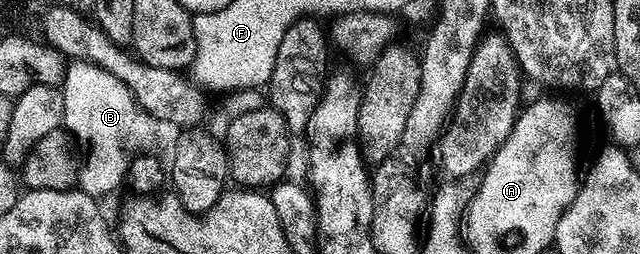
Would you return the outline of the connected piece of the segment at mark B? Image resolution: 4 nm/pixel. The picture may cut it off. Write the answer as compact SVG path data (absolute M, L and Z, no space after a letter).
M70 61L68 65L64 67L64 81L61 82L59 89L63 96L63 116L61 117L61 120L64 129L72 135L78 147L85 146L85 158L83 154L83 161L79 166L79 188L84 192L84 194L90 194L92 198L101 200L104 199L104 194L109 194L112 190L119 189L121 181L123 181L124 178L126 181L127 175L130 173L131 167L138 156L157 156L153 154L159 153L163 154L166 157L165 159L171 160L179 153L179 143L183 137L183 130L175 124L171 124L170 121L157 119L155 116L145 111L137 102L133 91L127 86L127 84L123 84L121 80L111 75L109 72L104 71L103 68L96 66L96 64L83 61Z

